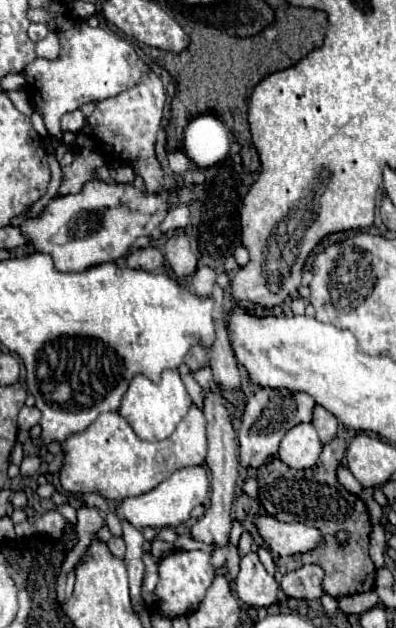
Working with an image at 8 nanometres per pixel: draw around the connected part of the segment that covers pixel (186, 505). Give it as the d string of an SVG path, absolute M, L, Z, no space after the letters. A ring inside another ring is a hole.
M189 466L189 468L179 468L177 472L173 472L167 480L163 480L159 486L155 486L153 490L149 490L147 494L141 496L133 496L133 498L125 498L121 502L121 506L117 508L117 516L121 520L131 522L137 530L143 528L177 528L181 524L185 524L189 520L189 512L203 504L209 498L209 476L207 476L207 468L205 466Z

